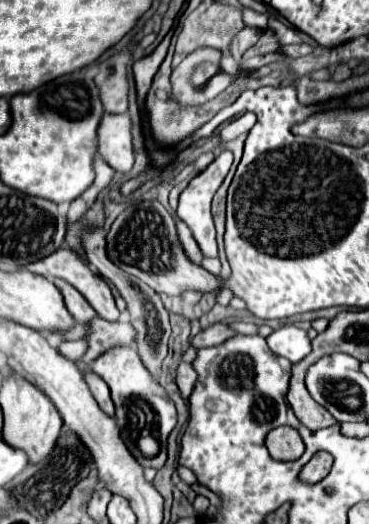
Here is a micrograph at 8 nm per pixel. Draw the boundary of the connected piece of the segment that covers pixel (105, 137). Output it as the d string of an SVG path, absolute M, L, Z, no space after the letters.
M104 114L98 128L98 154L116 172L128 172L134 164L128 114Z

